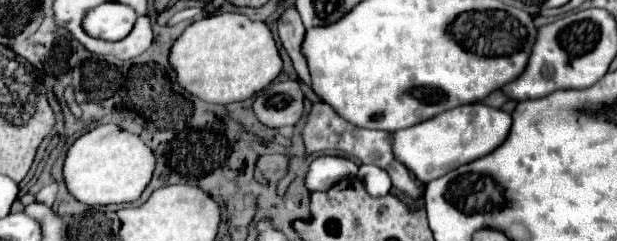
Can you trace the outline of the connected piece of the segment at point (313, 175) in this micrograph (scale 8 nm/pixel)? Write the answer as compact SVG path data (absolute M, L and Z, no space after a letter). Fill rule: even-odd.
M319 156L311 162L305 174L305 188L309 192L329 190L343 178L353 178L357 174L357 164L347 158L337 156Z

